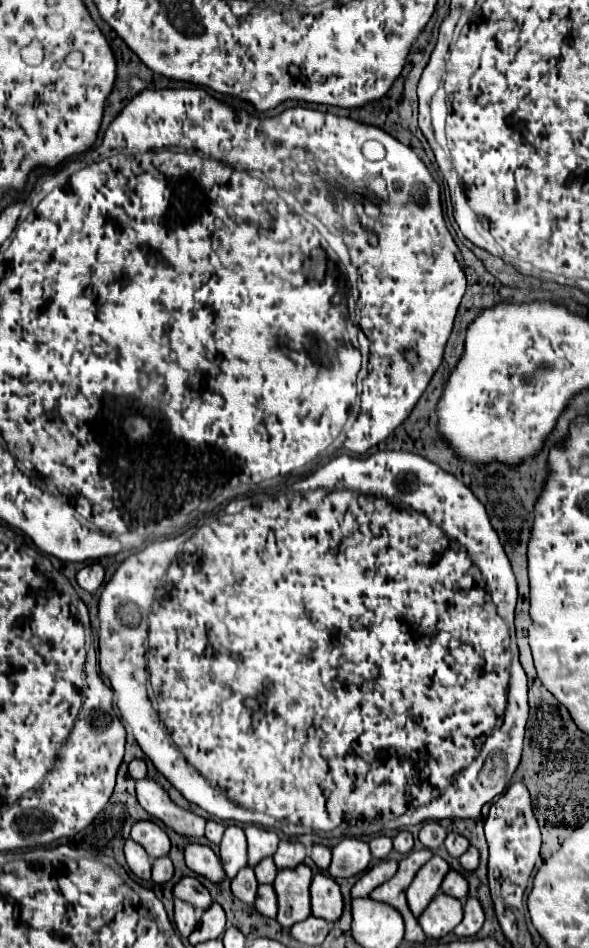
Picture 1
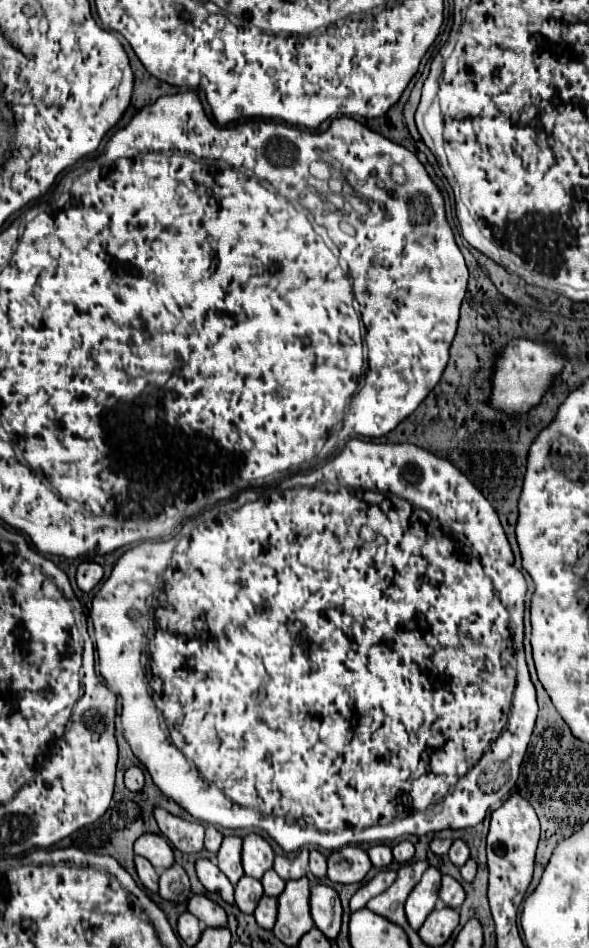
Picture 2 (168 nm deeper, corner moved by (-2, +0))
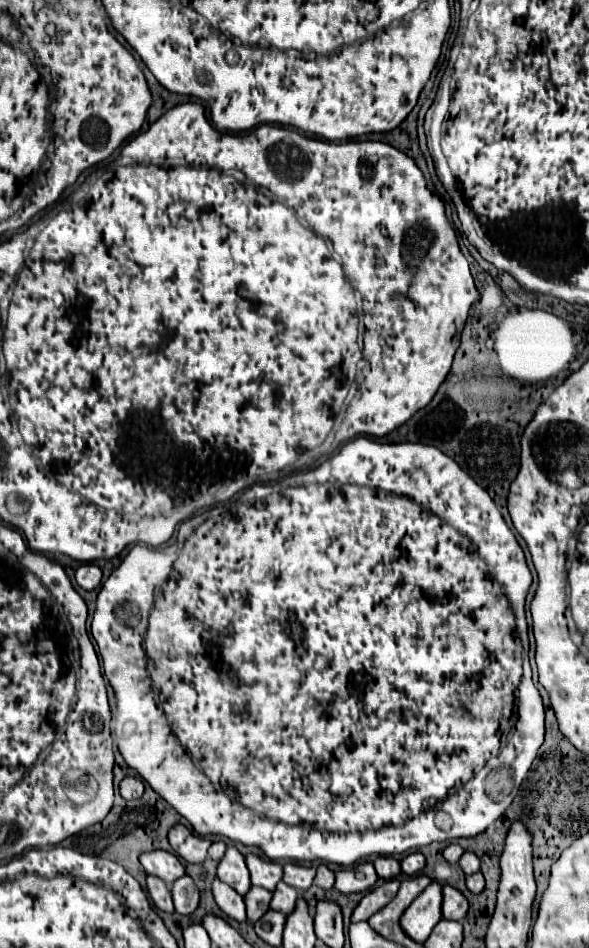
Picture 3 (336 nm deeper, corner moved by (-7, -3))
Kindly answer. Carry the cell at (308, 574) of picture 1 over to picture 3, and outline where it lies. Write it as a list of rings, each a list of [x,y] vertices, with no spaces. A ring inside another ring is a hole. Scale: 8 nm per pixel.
[[[360,436],[355,438],[353,442],[347,442],[333,460],[327,460],[325,464],[321,464],[319,468],[315,468],[311,472],[295,474],[295,480],[311,480],[311,484],[291,486],[287,482],[287,478],[289,476],[285,476],[285,478],[281,478],[281,480],[277,480],[273,484],[255,484],[249,490],[233,496],[225,504],[219,504],[219,506],[215,506],[211,510],[205,510],[201,514],[195,514],[195,516],[187,518],[179,528],[175,550],[171,546],[151,550],[151,546],[135,544],[129,550],[129,554],[123,558],[119,568],[115,568],[113,574],[107,578],[107,582],[101,586],[101,590],[97,594],[97,608],[95,608],[93,622],[91,622],[91,634],[93,634],[95,642],[97,642],[97,648],[99,648],[99,654],[101,654],[101,660],[103,660],[105,678],[111,684],[111,688],[115,690],[115,698],[117,698],[115,742],[119,746],[119,752],[123,754],[125,762],[133,770],[137,770],[143,776],[143,780],[147,780],[151,784],[151,788],[161,798],[165,798],[183,818],[189,820],[189,824],[195,828],[195,832],[199,832],[201,836],[219,834],[219,836],[225,836],[225,838],[229,838],[233,842],[241,842],[245,846],[259,846],[271,860],[301,860],[301,862],[303,860],[323,860],[323,862],[349,866],[349,864],[357,862],[359,858],[367,858],[367,856],[373,856],[373,854],[375,856],[403,854],[403,852],[407,852],[411,848],[427,846],[431,842],[443,842],[443,840],[453,840],[453,838],[473,838],[479,832],[485,832],[513,802],[523,778],[527,776],[527,772],[529,772],[529,768],[531,768],[531,764],[533,764],[533,760],[535,760],[535,756],[539,752],[539,746],[543,744],[543,734],[545,734],[543,701],[532,680],[532,669],[529,662],[529,631],[525,614],[527,590],[531,588],[533,576],[531,576],[531,572],[529,572],[529,568],[525,564],[525,556],[523,556],[523,550],[521,550],[515,534],[505,524],[505,520],[503,520],[497,504],[491,500],[491,496],[465,470],[461,470],[461,466],[453,458],[445,456],[439,448],[425,446],[421,442],[386,443],[367,436]],[[147,628],[157,628],[157,636],[159,636],[159,638],[155,638],[155,644],[153,644],[153,650],[155,650],[155,660],[153,662],[147,658]],[[507,702],[513,702],[513,710],[509,712],[511,714],[509,720],[503,722],[501,714],[503,714],[503,706]]]

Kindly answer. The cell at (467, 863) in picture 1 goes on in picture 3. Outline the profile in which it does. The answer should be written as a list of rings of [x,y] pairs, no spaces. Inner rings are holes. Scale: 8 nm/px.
[[[475,872],[475,874],[469,874],[469,876],[467,876],[467,888],[469,888],[471,892],[479,894],[479,892],[483,890],[483,886],[485,886],[485,880],[483,880],[483,874],[481,874],[481,872]]]

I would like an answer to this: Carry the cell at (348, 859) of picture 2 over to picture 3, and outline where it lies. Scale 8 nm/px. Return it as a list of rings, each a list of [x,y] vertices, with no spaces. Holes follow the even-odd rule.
[[[359,862],[349,868],[341,868],[335,872],[335,888],[341,894],[365,892],[377,882],[377,872],[371,862]]]

